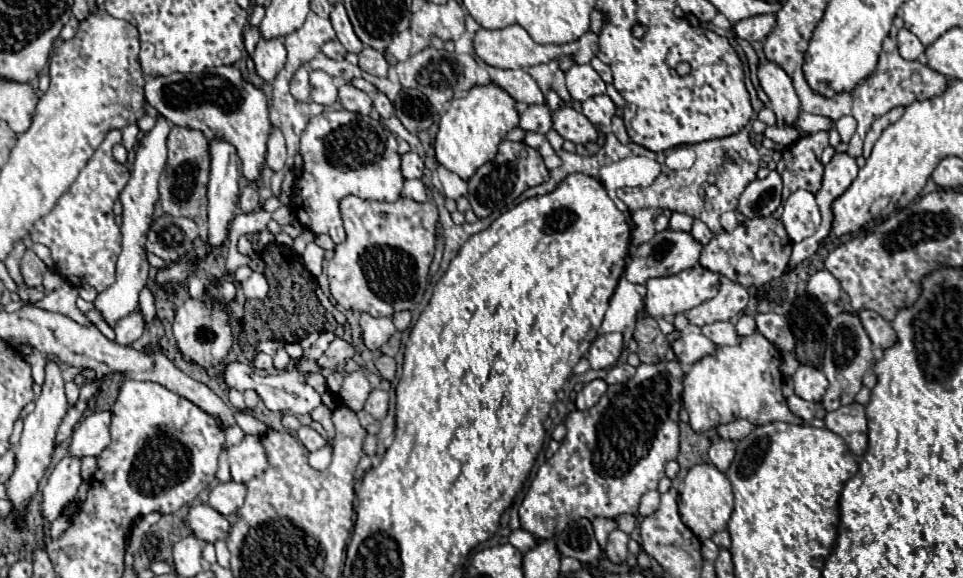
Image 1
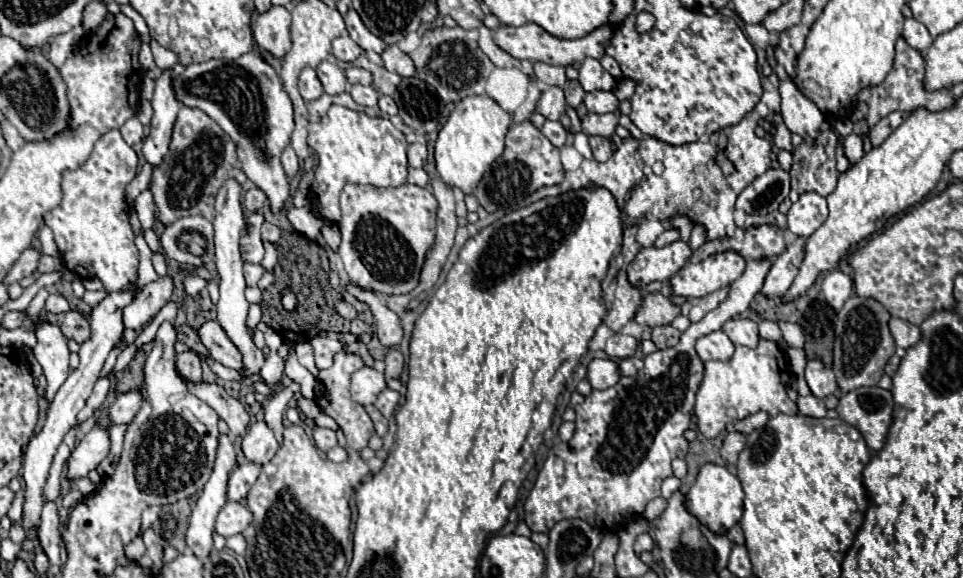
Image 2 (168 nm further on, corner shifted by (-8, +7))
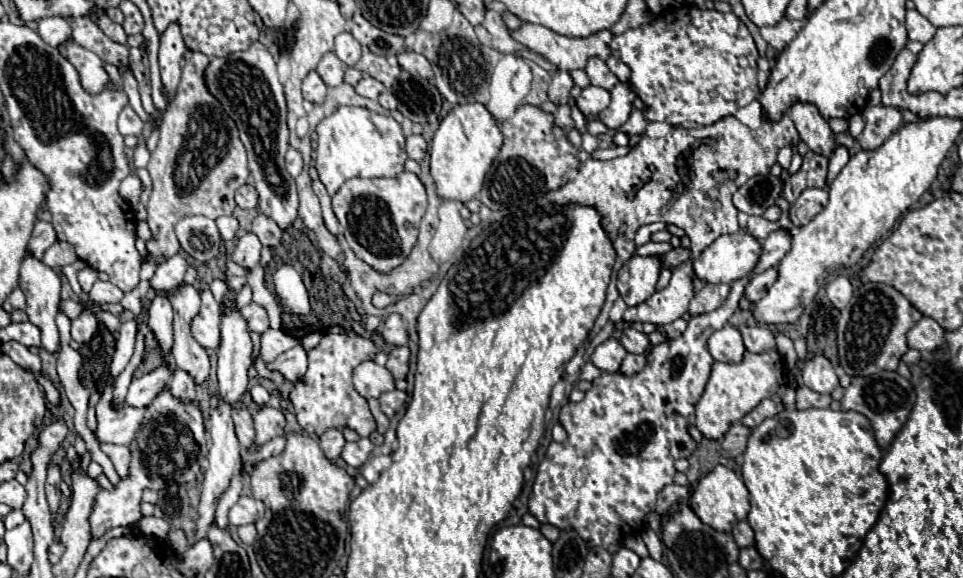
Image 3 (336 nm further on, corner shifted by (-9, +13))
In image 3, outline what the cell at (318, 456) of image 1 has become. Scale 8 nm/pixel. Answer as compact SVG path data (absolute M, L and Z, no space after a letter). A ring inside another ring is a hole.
M361 438L359 442L347 442L345 448L343 448L341 458L343 458L349 466L359 468L359 466L363 466L363 462L369 458L371 450L373 450L371 440L369 440L369 438Z

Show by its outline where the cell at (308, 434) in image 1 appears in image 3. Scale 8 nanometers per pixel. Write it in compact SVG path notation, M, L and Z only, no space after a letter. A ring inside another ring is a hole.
M329 428L329 430L325 430L325 432L321 434L319 444L321 444L323 452L327 454L327 458L329 458L329 460L335 460L335 458L339 458L339 454L341 454L341 450L343 450L345 438L343 438L343 434L341 434L337 428Z

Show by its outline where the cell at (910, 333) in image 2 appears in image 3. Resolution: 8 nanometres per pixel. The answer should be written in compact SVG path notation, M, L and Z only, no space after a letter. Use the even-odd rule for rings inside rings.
M921 318L909 332L907 332L909 348L915 348L923 354L943 346L943 328L933 318Z

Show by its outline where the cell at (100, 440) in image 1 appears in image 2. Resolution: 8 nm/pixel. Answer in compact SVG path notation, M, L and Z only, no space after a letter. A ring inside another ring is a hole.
M130 390L124 394L116 394L116 400L108 406L106 416L110 424L130 424L140 406L142 406L142 392Z

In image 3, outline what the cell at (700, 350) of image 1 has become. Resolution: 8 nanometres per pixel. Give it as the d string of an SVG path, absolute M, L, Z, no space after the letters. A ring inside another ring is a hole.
M725 324L721 330L709 336L707 350L719 362L739 362L739 358L743 358L745 344L739 330L731 324Z

